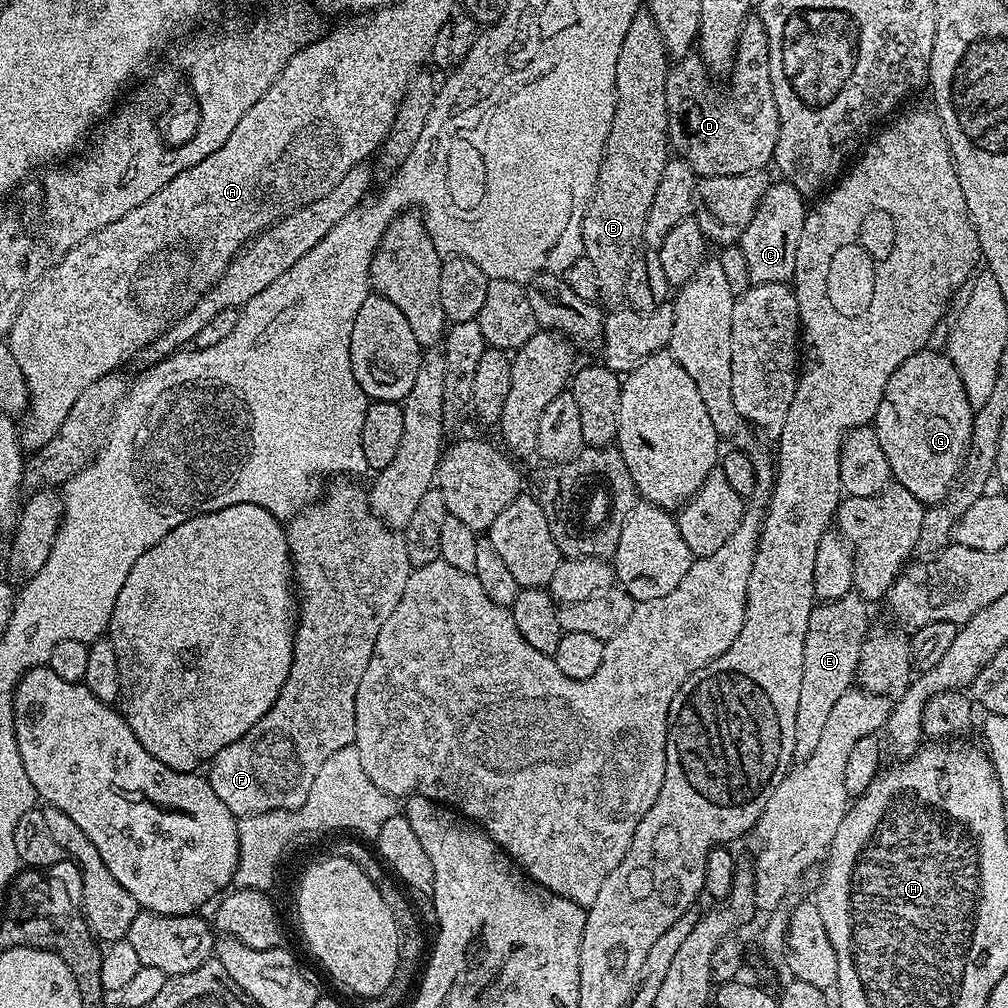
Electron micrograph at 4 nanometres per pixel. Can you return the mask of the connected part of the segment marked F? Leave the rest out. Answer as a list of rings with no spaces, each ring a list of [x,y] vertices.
[[[344,484],[341,488],[336,488],[328,497],[317,499],[315,503],[297,512],[295,516],[287,521],[286,531],[288,534],[288,555],[292,562],[292,578],[295,591],[298,593],[298,619],[294,624],[294,635],[292,637],[292,665],[290,674],[278,694],[278,698],[270,710],[242,738],[230,742],[218,754],[212,757],[207,765],[206,779],[208,784],[226,802],[226,806],[232,811],[233,816],[253,816],[254,814],[266,814],[270,810],[294,810],[306,802],[306,794],[310,794],[310,786],[314,786],[314,778],[318,774],[318,769],[322,767],[322,762],[330,758],[330,754],[335,754],[337,750],[349,747],[356,738],[356,695],[358,694],[358,682],[362,682],[362,674],[366,674],[366,666],[370,662],[370,654],[374,650],[374,642],[386,626],[386,618],[394,614],[394,606],[402,598],[402,590],[406,590],[406,582],[410,578],[413,567],[406,550],[406,542],[399,531],[393,530],[387,524],[372,513],[368,507],[368,497],[365,489],[355,488],[352,484]]]

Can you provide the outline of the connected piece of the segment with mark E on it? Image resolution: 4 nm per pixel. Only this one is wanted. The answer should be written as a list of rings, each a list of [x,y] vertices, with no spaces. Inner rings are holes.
[[[849,594],[842,598],[825,600],[812,609],[806,626],[806,642],[802,654],[802,682],[798,690],[798,710],[794,714],[794,757],[804,761],[814,754],[815,747],[834,711],[834,702],[853,687],[864,641],[870,635],[868,628],[869,601]]]

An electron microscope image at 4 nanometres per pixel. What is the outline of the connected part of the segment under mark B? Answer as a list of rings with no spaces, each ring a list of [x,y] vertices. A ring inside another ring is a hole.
[[[646,10],[636,12],[634,22],[630,22],[630,30],[626,30],[626,38],[618,49],[618,66],[614,66],[616,79],[614,122],[610,122],[610,134],[606,138],[596,186],[592,199],[588,202],[588,208],[584,211],[582,222],[583,255],[590,258],[595,267],[600,291],[599,303],[608,310],[615,310],[625,303],[626,270],[630,270],[630,262],[643,245],[646,214],[650,214],[650,202],[654,202],[658,181],[662,179],[662,170],[666,170],[670,159],[666,110],[666,82],[670,71],[668,60],[670,61],[670,58],[660,43],[654,18]]]

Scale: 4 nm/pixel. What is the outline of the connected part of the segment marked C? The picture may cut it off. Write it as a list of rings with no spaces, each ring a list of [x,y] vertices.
[[[769,183],[754,218],[750,218],[750,226],[746,226],[746,230],[738,241],[742,254],[746,254],[746,267],[750,270],[750,278],[753,284],[788,284],[796,274],[798,238],[802,238],[802,226],[806,215],[806,198],[793,184],[779,183]]]

